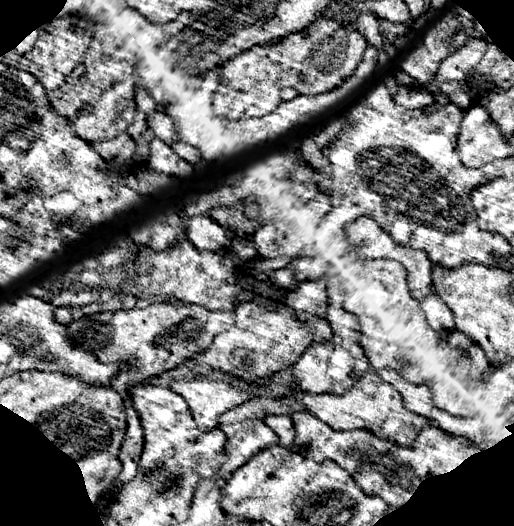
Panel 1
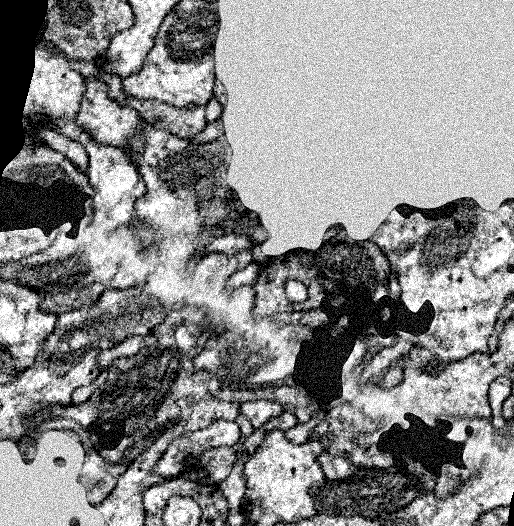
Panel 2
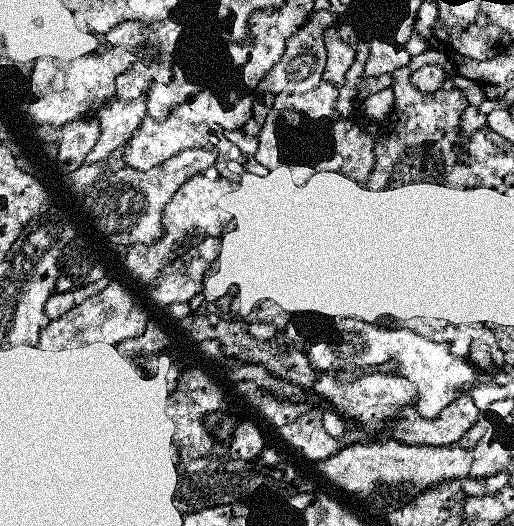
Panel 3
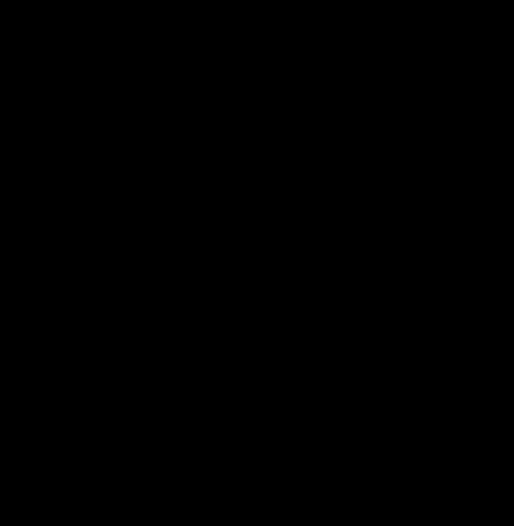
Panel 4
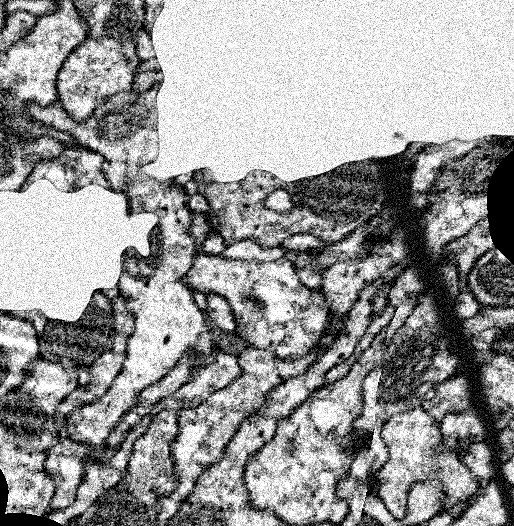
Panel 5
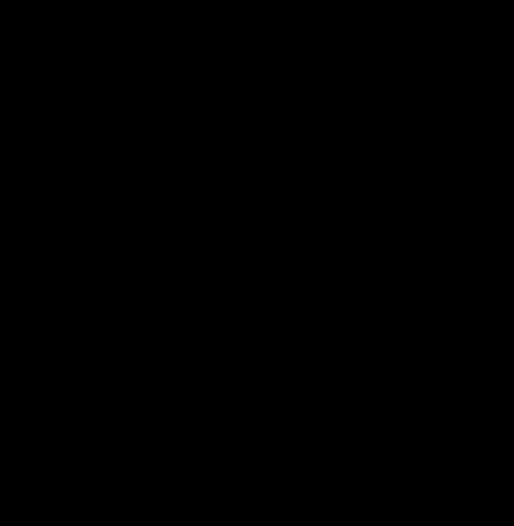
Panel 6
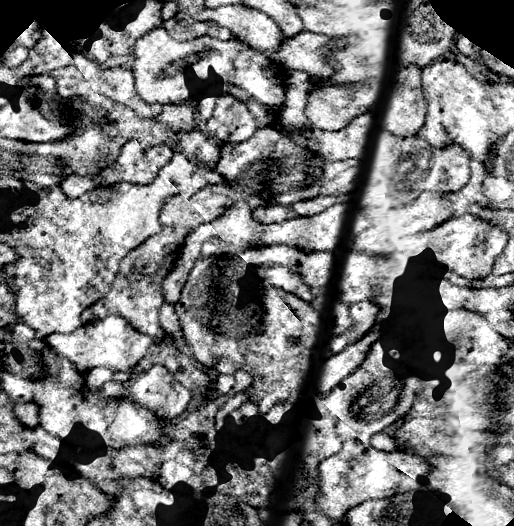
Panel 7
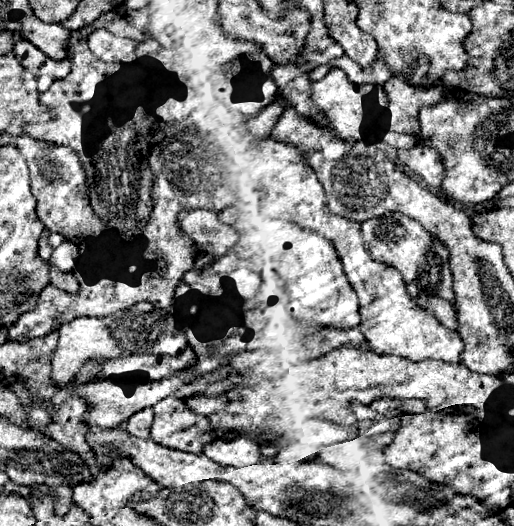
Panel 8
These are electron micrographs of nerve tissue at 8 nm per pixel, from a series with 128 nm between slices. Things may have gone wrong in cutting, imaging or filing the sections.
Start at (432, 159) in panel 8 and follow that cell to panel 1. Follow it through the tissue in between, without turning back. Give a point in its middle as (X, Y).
(259, 407)

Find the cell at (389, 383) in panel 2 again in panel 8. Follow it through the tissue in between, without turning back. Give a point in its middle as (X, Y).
(142, 328)

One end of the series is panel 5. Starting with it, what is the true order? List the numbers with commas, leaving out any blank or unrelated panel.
5, 7, 2, 1, 3, 8

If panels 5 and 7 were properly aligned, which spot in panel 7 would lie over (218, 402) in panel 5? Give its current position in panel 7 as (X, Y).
(441, 251)

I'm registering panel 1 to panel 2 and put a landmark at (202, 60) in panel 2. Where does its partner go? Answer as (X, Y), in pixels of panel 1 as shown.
(299, 481)

